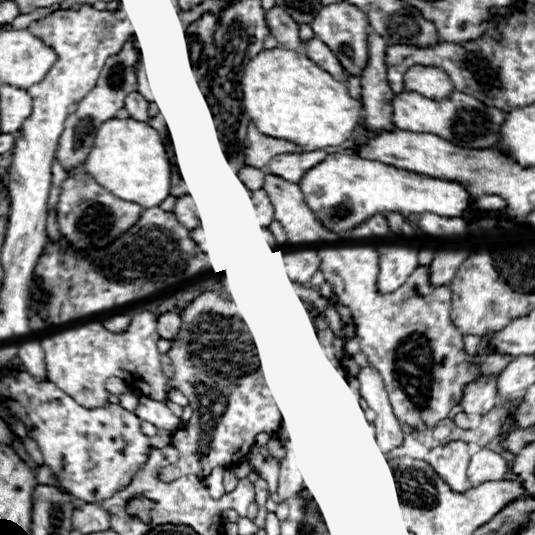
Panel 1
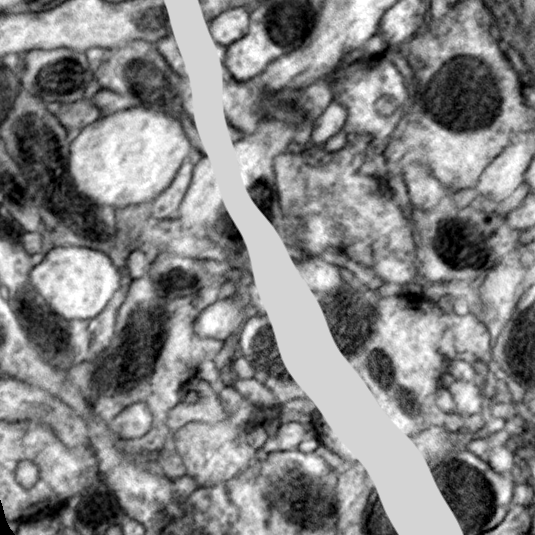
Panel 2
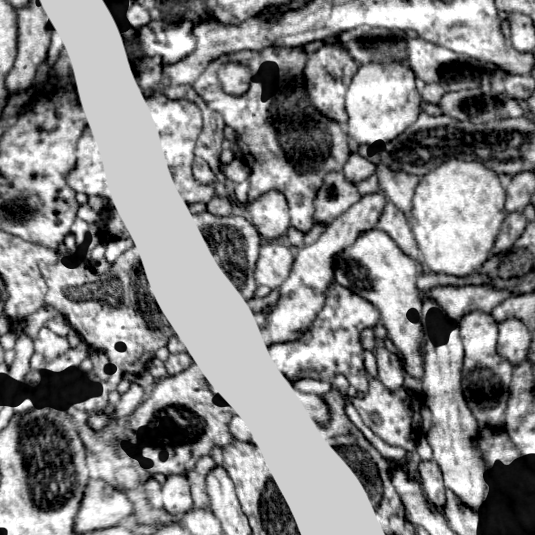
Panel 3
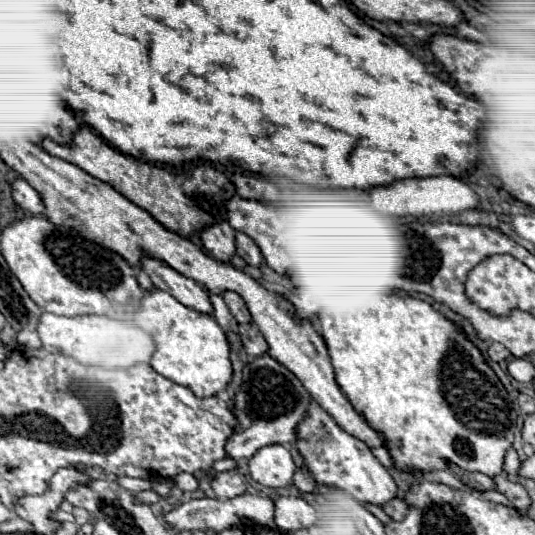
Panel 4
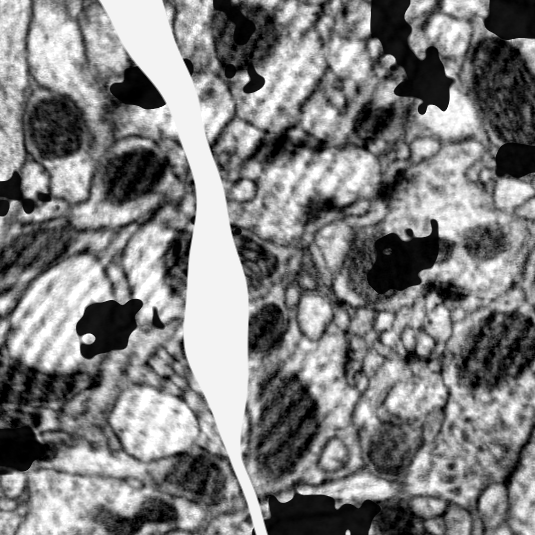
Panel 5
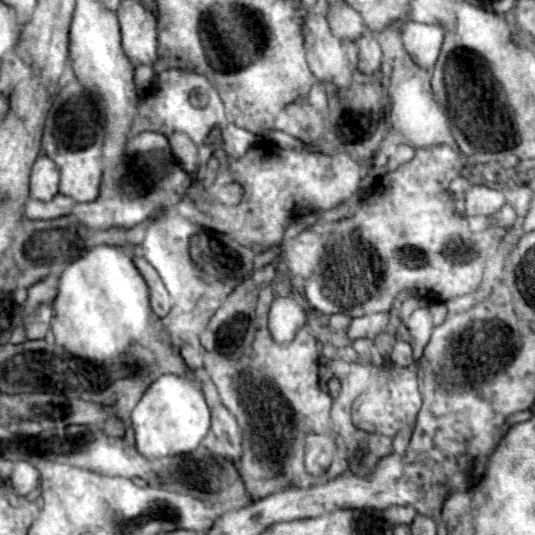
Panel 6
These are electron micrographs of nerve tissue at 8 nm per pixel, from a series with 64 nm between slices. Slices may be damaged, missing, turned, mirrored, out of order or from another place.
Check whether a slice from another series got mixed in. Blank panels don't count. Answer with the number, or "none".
4

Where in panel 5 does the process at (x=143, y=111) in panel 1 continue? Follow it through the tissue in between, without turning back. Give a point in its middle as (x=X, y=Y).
(x=97, y=439)

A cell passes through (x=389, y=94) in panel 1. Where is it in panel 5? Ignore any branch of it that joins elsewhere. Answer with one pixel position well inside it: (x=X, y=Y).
(x=134, y=179)

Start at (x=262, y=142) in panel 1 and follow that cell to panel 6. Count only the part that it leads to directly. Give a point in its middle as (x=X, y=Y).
(x=170, y=362)

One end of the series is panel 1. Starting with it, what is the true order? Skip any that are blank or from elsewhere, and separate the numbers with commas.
1, 3, 2, 6, 5

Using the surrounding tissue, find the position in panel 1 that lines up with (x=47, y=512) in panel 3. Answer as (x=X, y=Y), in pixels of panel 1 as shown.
(x=441, y=504)

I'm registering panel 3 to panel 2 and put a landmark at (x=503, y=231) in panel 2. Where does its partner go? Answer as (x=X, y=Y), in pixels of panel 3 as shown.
(x=172, y=462)

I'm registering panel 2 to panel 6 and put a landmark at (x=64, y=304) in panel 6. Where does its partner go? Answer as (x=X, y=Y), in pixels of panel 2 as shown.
(x=108, y=128)

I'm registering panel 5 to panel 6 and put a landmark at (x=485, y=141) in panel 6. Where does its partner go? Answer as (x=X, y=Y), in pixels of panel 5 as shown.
(x=515, y=133)

